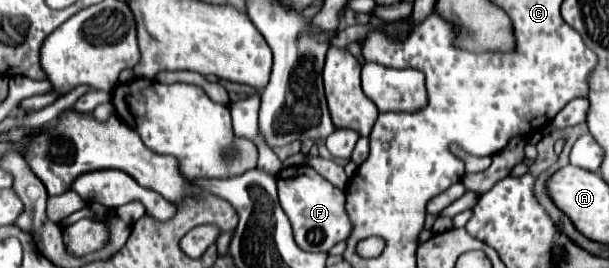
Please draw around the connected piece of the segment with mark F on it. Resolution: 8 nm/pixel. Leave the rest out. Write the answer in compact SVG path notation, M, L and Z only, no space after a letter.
M301 164L281 170L277 178L277 188L281 208L291 220L295 242L297 246L301 246L301 250L307 252L331 250L337 242L347 240L349 234L353 232L353 224L349 222L349 216L345 212L345 192L327 182L311 166Z

